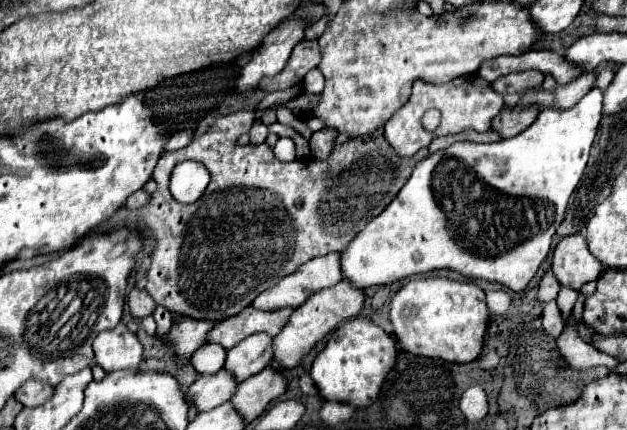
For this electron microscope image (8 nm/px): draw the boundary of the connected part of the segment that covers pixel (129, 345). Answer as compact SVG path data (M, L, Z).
M119 323L111 331L103 331L93 341L95 349L95 363L105 371L113 373L119 369L139 371L143 361L143 347L139 339Z

